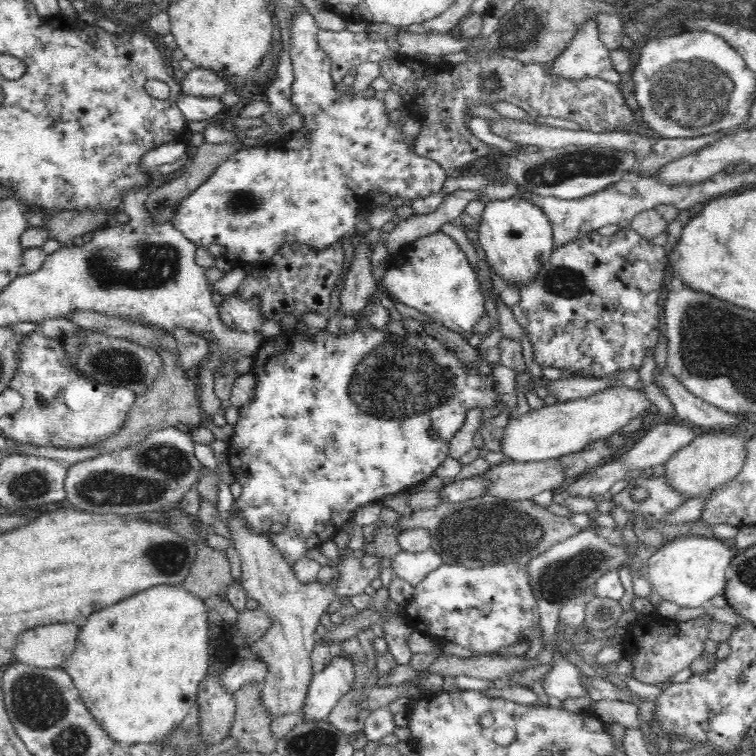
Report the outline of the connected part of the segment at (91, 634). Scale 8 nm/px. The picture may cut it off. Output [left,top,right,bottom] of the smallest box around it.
[62,584,211,746]

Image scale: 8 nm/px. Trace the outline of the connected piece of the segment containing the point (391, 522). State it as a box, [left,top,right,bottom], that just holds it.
[361,506,405,562]

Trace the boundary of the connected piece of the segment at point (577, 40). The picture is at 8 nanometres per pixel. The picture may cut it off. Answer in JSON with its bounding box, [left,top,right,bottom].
[550,17,620,84]

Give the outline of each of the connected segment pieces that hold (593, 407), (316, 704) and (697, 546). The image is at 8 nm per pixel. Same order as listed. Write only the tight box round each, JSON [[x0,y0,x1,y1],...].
[[502,385,650,462],[302,654,356,721],[646,536,734,608]]

